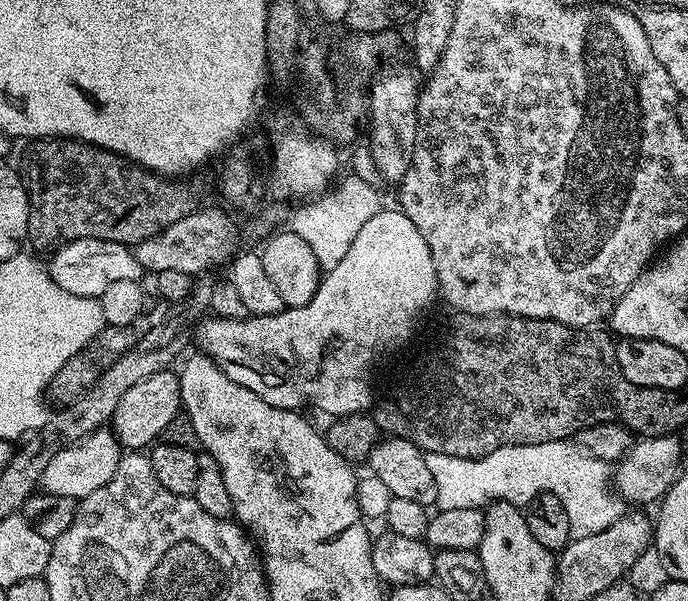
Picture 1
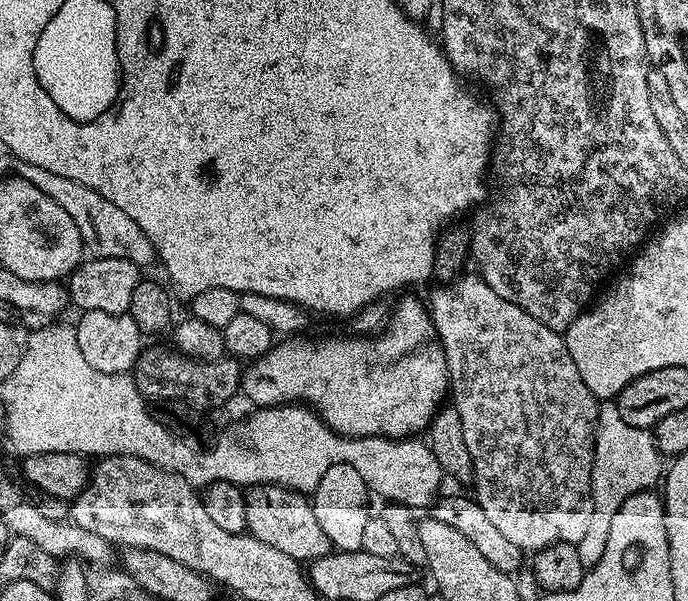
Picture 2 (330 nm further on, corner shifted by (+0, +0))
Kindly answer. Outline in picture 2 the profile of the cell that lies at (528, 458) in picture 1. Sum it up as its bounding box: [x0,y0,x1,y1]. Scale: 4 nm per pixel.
[579,402,662,569]

